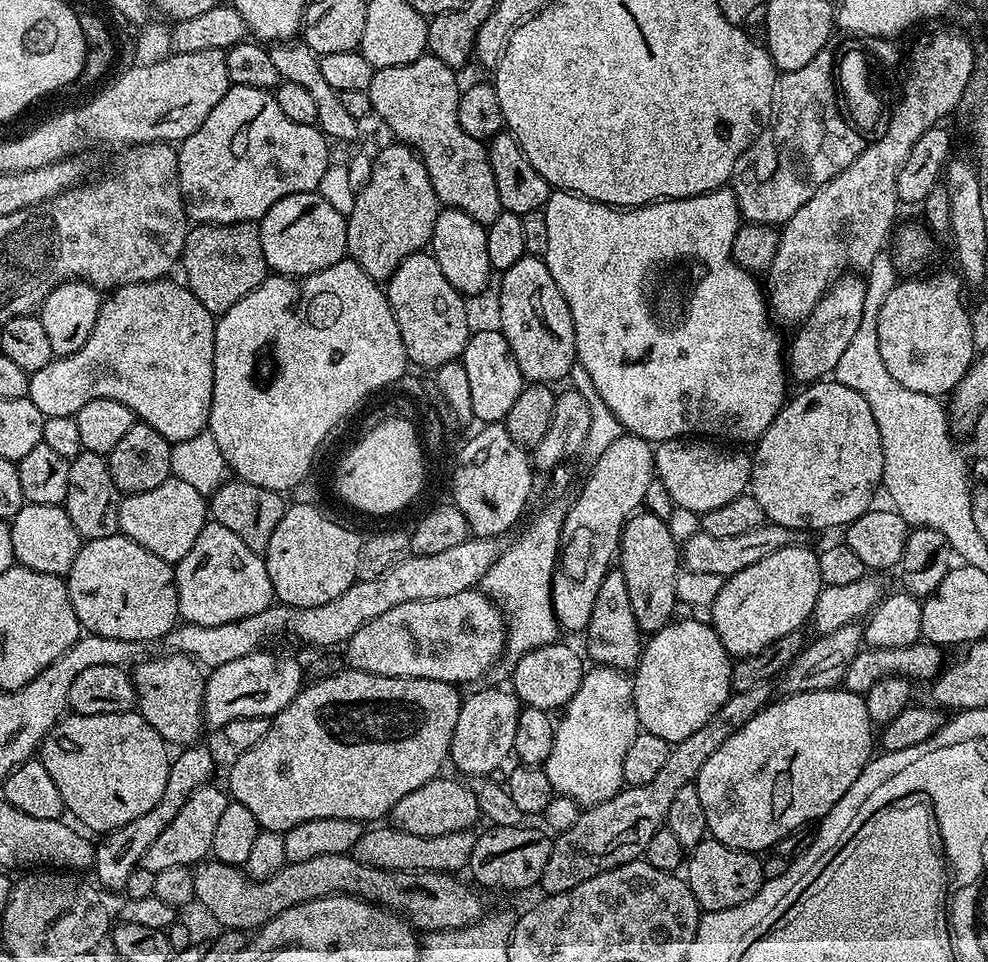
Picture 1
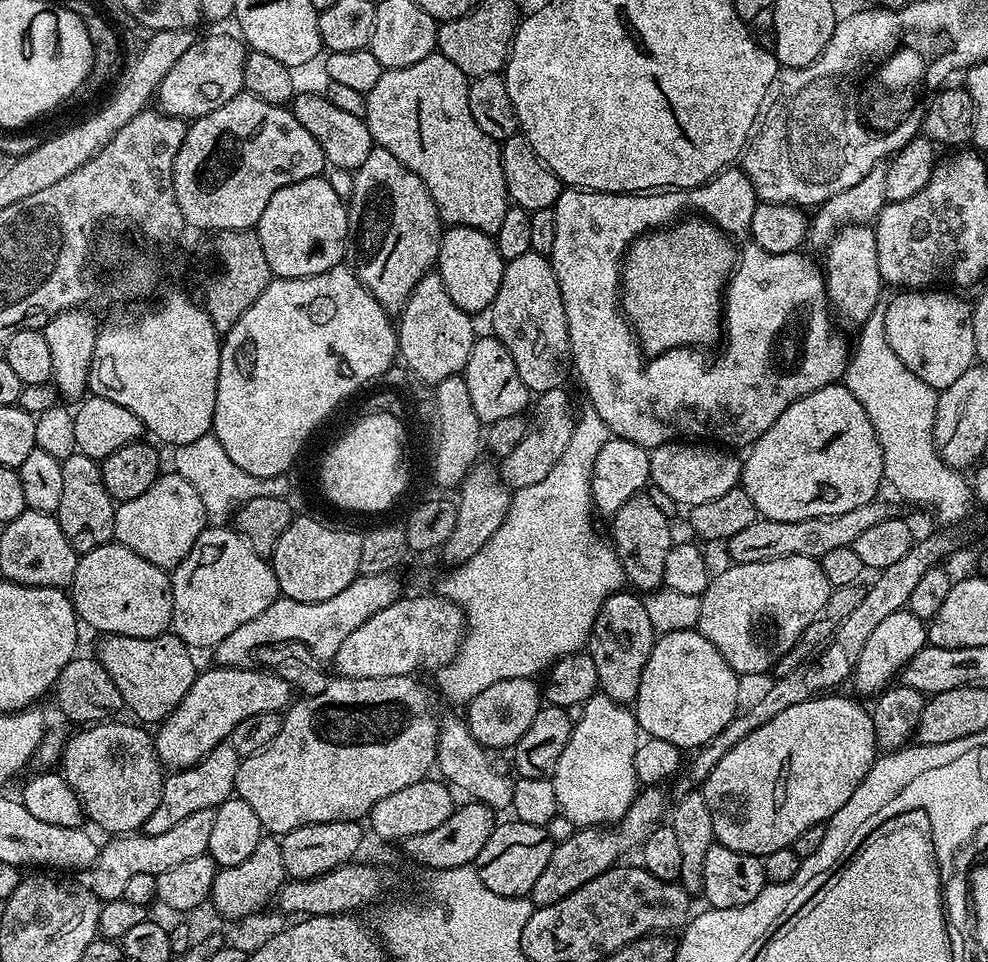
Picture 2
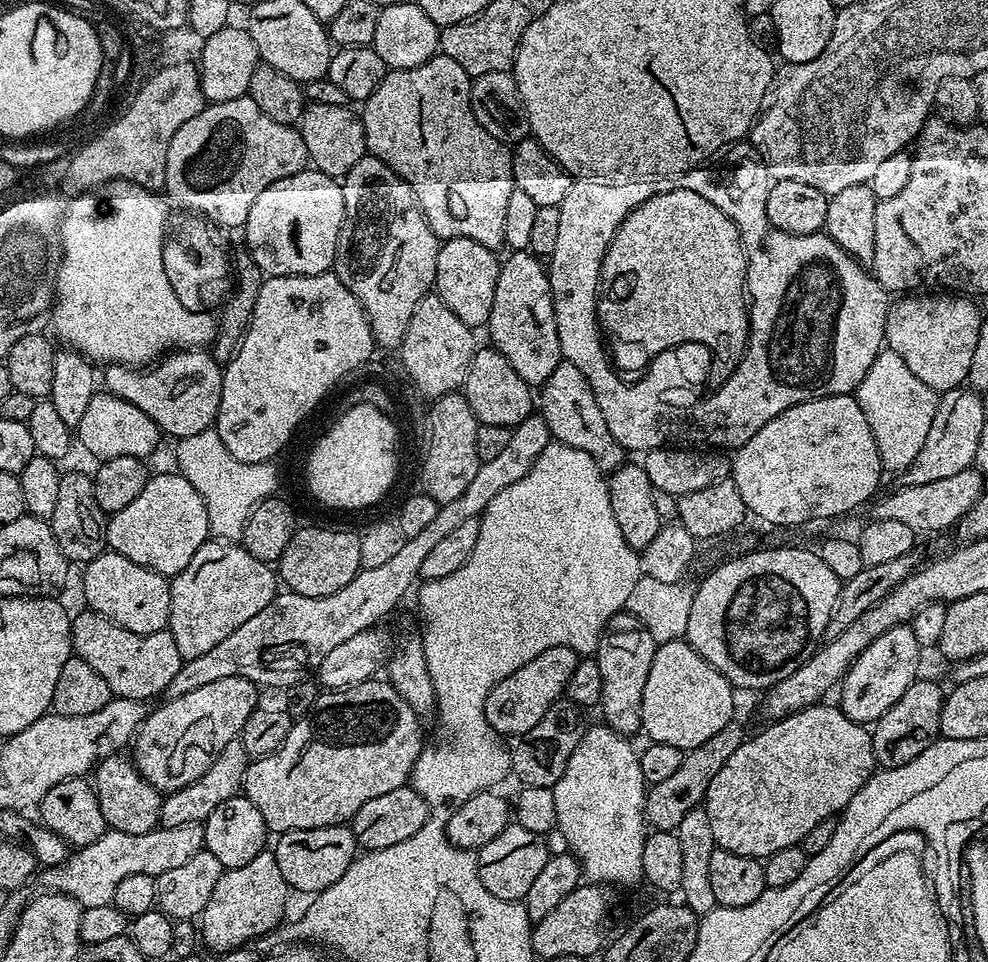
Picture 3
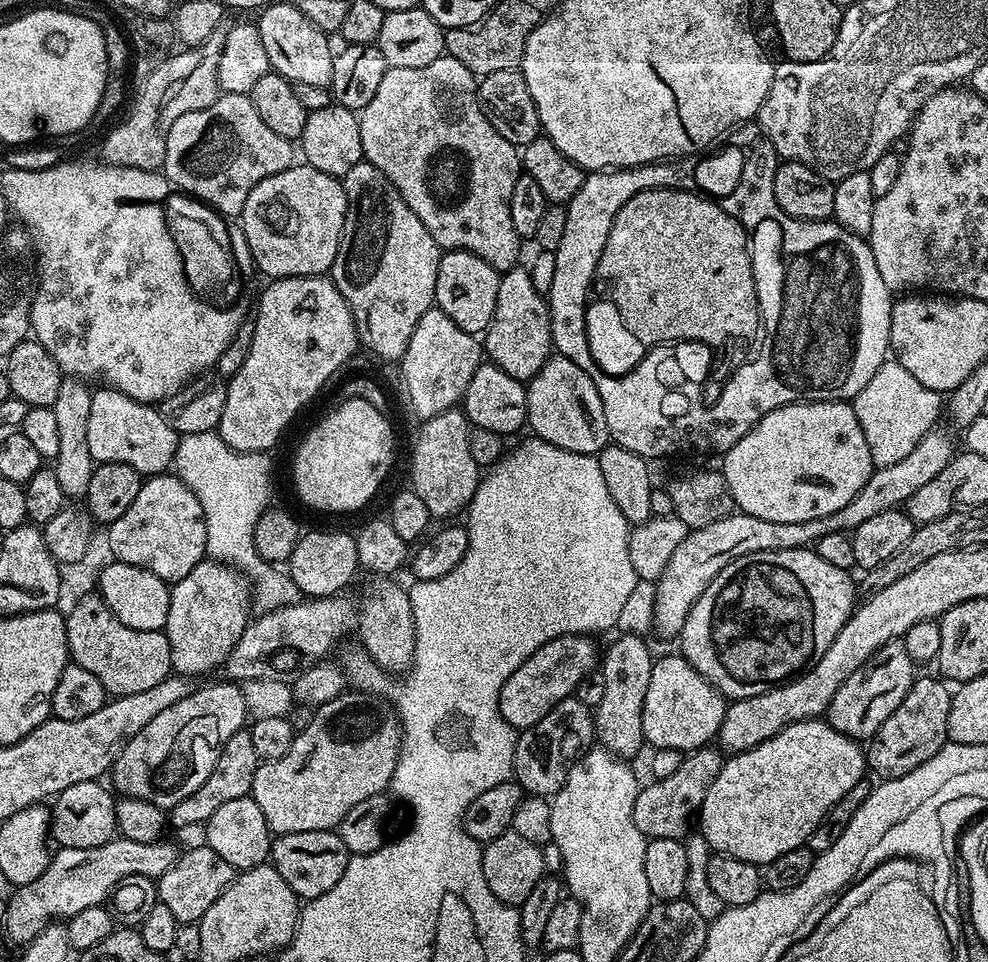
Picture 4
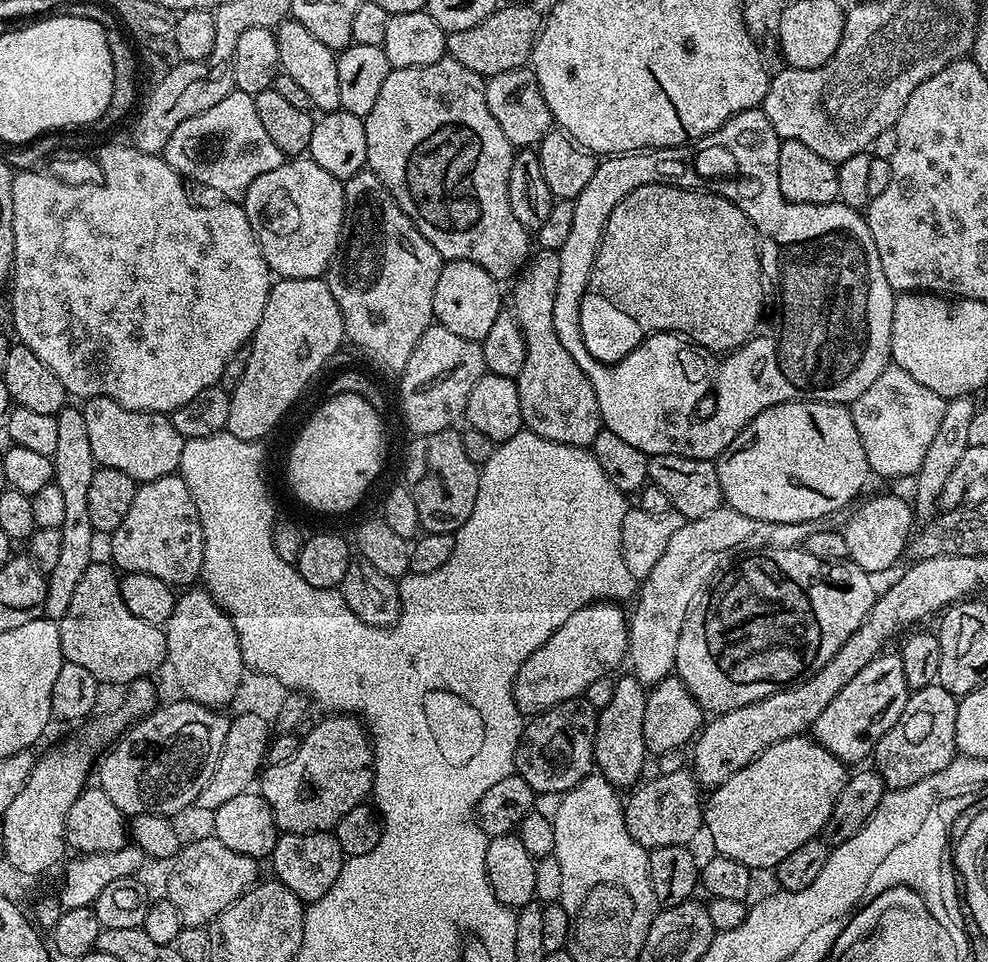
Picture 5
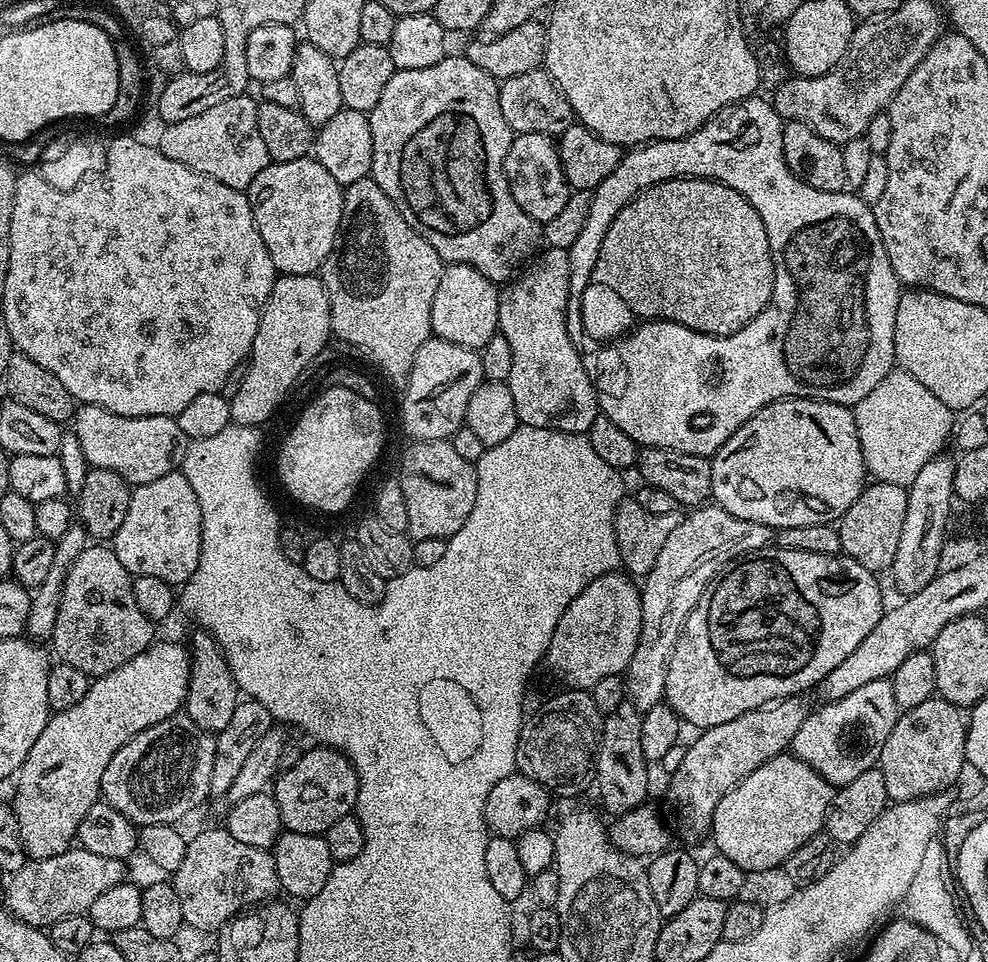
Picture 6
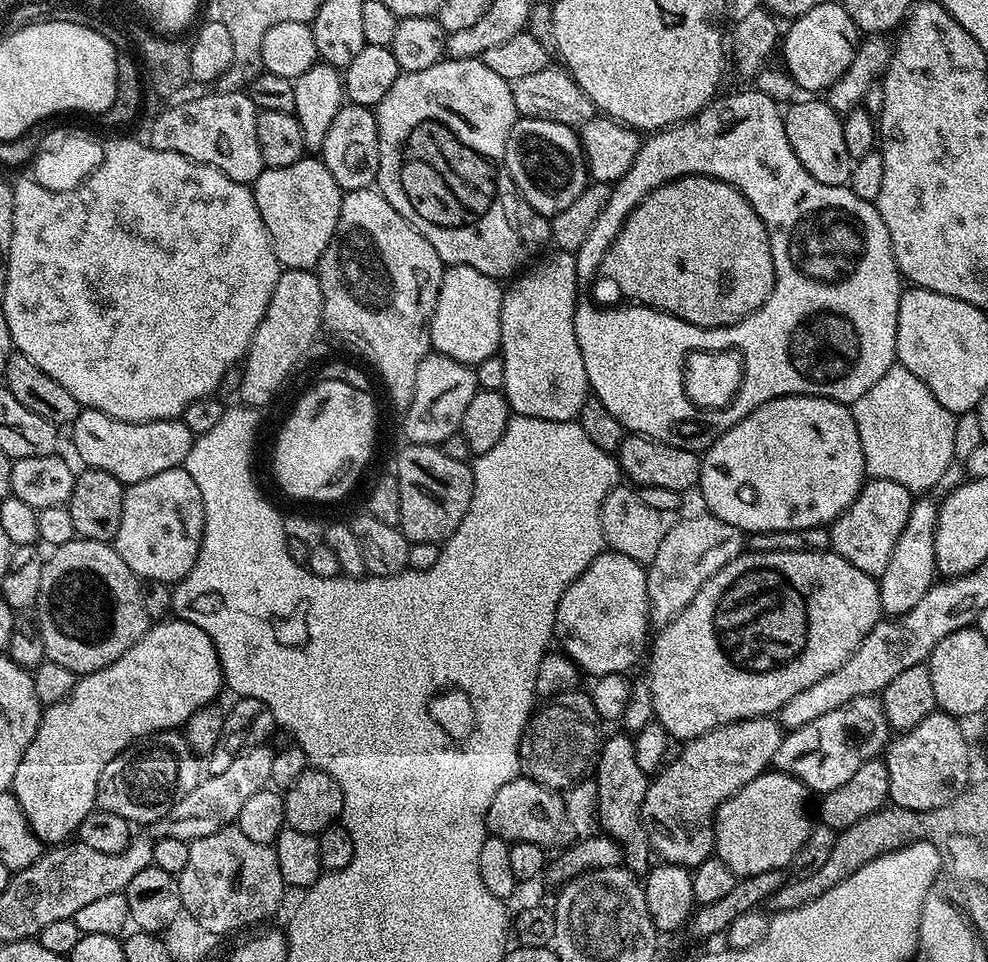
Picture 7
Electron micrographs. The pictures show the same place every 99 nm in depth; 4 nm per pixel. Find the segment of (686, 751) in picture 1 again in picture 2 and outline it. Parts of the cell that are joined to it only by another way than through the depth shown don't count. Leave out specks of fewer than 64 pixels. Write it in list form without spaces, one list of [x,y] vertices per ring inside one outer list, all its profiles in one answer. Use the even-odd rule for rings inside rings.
[[[648,786],[637,791],[630,810],[621,820],[611,826],[593,826],[591,828],[576,828],[575,832],[561,844],[555,845],[550,854],[550,862],[546,862],[546,870],[538,874],[538,882],[534,882],[530,899],[533,905],[553,904],[562,902],[566,894],[574,894],[578,886],[590,882],[590,878],[598,878],[598,874],[607,868],[619,865],[620,860],[631,848],[639,849],[644,840],[651,834],[653,828],[665,819],[664,791],[660,786]]]

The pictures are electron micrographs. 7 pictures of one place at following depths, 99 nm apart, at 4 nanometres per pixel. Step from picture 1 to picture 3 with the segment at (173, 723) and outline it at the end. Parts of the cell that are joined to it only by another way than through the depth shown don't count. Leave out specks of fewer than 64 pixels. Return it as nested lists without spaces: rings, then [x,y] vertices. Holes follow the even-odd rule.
[[[91,610],[75,613],[72,616],[72,650],[75,655],[84,659],[96,673],[110,686],[113,697],[121,700],[138,700],[148,702],[151,696],[167,693],[170,682],[178,674],[182,658],[178,654],[178,646],[174,642],[171,632],[155,632],[139,636],[106,618],[102,614]]]

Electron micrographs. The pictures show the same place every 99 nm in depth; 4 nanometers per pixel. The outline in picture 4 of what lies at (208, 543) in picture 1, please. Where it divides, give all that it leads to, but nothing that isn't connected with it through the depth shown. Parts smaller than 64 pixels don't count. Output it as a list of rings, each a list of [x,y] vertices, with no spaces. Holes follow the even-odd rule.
[[[205,558],[186,578],[170,588],[170,614],[163,633],[170,642],[173,669],[181,676],[199,678],[211,668],[219,669],[250,622],[250,584],[231,564]]]

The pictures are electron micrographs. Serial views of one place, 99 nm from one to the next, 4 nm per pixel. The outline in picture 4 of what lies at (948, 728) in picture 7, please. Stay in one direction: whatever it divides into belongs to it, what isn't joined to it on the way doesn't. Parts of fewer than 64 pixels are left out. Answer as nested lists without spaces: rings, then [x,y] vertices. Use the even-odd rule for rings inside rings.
[[[935,675],[916,678],[909,688],[909,692],[898,708],[880,726],[876,733],[870,737],[866,744],[866,764],[881,781],[902,778],[902,774],[910,774],[922,762],[934,758],[943,744],[949,743],[948,715],[952,692],[943,679]]]

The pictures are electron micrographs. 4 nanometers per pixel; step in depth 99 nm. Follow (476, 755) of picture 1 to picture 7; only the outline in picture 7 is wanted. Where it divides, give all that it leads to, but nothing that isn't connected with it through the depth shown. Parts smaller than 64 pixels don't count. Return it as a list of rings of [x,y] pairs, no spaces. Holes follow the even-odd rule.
[[[605,550],[570,582],[556,607],[555,639],[565,656],[589,677],[627,673],[645,655],[650,644],[650,617],[645,565]]]

